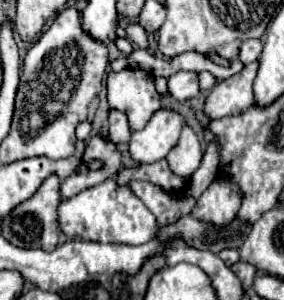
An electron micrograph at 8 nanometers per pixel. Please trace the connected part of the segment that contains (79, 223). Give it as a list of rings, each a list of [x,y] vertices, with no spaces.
[[[104,180],[98,186],[86,188],[80,194],[64,200],[58,208],[60,230],[68,238],[86,238],[94,242],[118,242],[118,244],[144,244],[158,232],[156,218],[146,204],[130,190],[120,188],[114,180]]]

